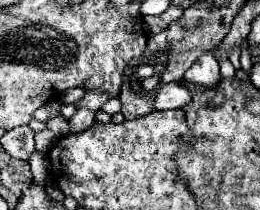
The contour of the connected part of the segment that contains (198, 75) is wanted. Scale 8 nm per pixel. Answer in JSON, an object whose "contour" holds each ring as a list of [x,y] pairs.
{"contour":[[[204,51],[196,63],[186,71],[184,79],[190,83],[190,87],[214,87],[220,81],[218,61],[212,51]]]}

